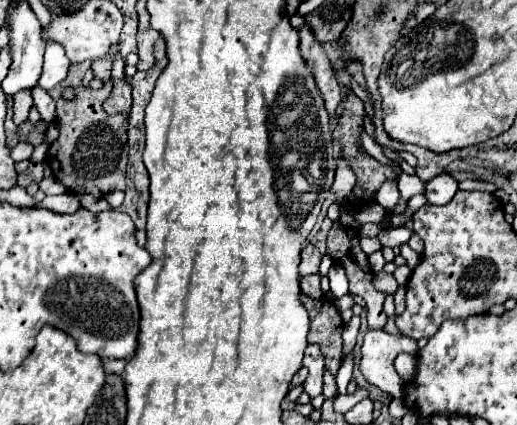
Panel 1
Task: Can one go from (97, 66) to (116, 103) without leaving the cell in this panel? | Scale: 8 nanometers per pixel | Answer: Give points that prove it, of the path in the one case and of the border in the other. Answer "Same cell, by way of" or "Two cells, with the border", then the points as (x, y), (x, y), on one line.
Two cells, with the border (112, 81), (111, 72), (115, 53)

